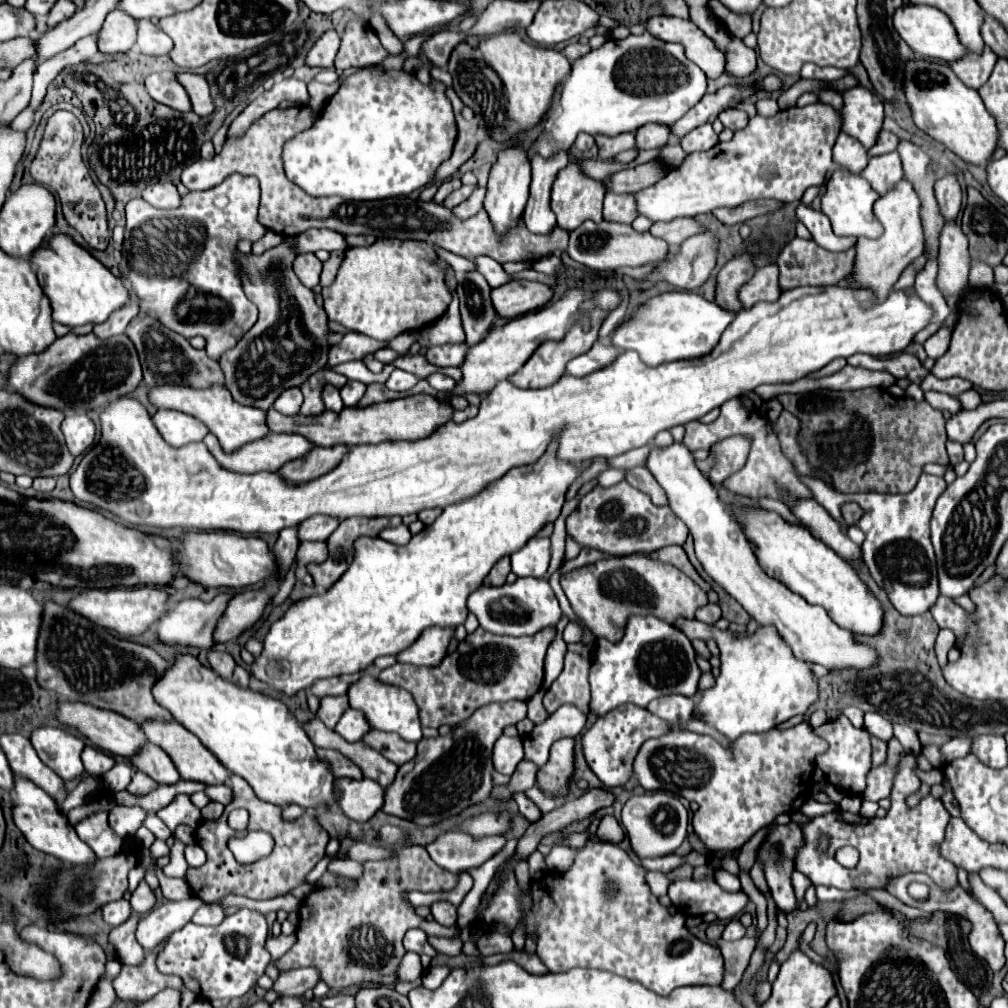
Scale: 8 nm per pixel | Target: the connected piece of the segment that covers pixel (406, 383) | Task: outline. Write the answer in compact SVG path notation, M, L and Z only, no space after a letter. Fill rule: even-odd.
M394 370L394 372L390 374L390 378L386 380L386 386L388 386L390 390L406 392L406 390L410 390L416 382L418 382L418 378L416 378L416 376L412 376L410 372L404 372L404 370Z

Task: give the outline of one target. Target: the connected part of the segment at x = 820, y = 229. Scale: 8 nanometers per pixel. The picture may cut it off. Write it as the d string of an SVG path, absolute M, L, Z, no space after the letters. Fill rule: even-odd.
M800 201L799 206L796 208L796 216L800 222L806 224L806 228L810 230L812 238L826 250L836 250L836 252L842 252L844 248L850 248L852 244L856 244L856 238L840 238L832 232L830 228L830 220L826 214L818 212L818 210L812 210L808 206Z

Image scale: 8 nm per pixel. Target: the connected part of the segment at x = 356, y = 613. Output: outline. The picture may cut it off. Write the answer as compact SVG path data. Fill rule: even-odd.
M550 444L548 452L538 462L512 468L500 480L494 480L468 500L448 504L442 514L420 534L412 536L406 546L394 546L378 536L356 540L356 560L332 588L322 596L318 594L294 602L280 620L272 622L264 638L262 654L250 666L252 676L260 682L274 684L276 690L288 696L294 696L300 690L308 690L316 680L356 674L366 670L380 656L402 652L430 626L460 626L468 614L468 596L482 586L490 568L504 554L520 550L546 522L554 522L560 516L564 494L578 474L580 468L558 460L556 444Z

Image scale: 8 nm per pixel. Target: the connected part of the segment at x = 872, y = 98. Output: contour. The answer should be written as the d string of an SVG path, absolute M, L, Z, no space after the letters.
M854 86L842 92L844 106L840 110L842 130L858 138L866 150L876 142L876 136L884 120L884 104L874 90L866 86Z

